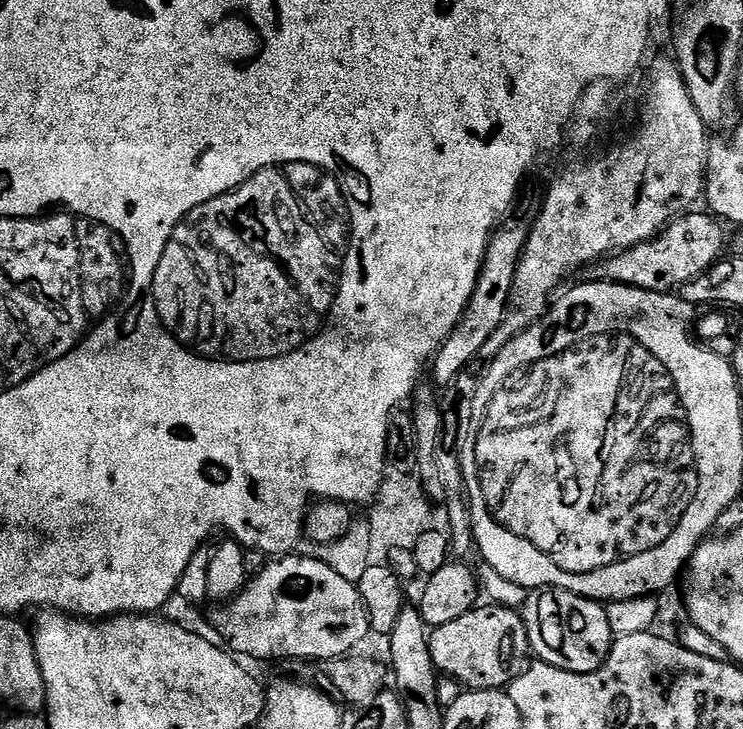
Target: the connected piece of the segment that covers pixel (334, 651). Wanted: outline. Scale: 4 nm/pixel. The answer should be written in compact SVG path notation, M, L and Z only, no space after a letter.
M281 556L251 577L232 601L217 607L220 609L213 614L212 624L219 639L240 658L338 660L370 636L368 611L360 602L360 589L348 580L345 573L330 570L314 558Z

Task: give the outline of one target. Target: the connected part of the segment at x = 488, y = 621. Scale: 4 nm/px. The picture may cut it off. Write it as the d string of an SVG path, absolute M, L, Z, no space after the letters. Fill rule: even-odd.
M494 603L487 607L477 606L462 614L462 618L454 618L454 622L431 629L428 637L437 673L455 680L468 690L507 689L530 663L528 631L523 615L515 608L502 608Z

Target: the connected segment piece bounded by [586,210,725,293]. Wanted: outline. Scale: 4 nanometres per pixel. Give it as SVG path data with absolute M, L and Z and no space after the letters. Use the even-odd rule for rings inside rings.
M689 211L673 220L652 240L642 242L638 246L630 246L623 252L617 252L589 264L586 269L587 279L625 284L651 292L675 293L683 289L684 285L701 276L725 255L721 221L713 218L707 211L696 211Z

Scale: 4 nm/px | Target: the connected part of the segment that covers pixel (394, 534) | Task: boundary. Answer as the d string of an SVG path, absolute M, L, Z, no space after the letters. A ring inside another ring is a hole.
M387 469L375 500L366 514L373 551L386 554L394 549L408 549L416 544L418 538L435 529L434 511L431 501L422 488L417 475Z

